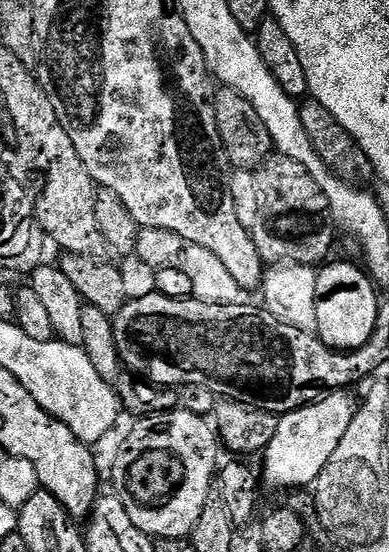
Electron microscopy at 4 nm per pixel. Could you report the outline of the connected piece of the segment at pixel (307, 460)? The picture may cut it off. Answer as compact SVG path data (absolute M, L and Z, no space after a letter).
M343 391L329 393L310 405L303 405L279 417L277 435L273 435L273 443L269 443L262 458L262 476L265 481L267 476L269 484L280 485L283 489L295 489L298 485L310 486L318 481L325 463L333 459L333 451L337 451L349 423L353 423L357 405L347 396Z

